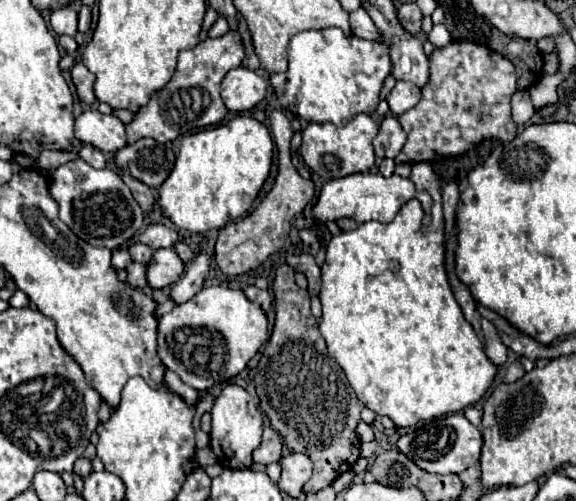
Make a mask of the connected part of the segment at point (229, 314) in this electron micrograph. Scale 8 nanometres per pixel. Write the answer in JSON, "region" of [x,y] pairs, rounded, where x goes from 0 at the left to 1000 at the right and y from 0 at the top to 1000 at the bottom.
{"region":[[[354,575],[333,599],[309,607],[274,639],[274,711],[281,727],[340,778],[365,778],[372,766],[417,747],[462,679],[465,635],[455,611],[431,599],[410,575]]]}

